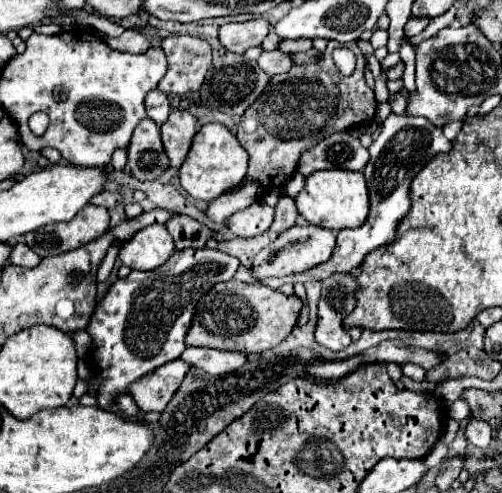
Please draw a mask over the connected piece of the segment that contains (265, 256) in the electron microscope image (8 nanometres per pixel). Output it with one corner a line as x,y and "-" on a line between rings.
304,225
304,227
290,227
288,231
284,231
282,235
278,235
268,247
264,247
252,261
252,279
256,283
270,279
270,277
286,277
286,275
294,275
294,273
304,273
324,261
330,259
332,251
334,251
334,241
336,235
330,229
322,229
322,227
314,227
314,225

